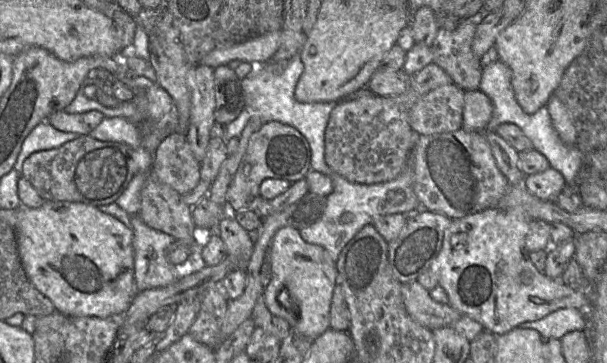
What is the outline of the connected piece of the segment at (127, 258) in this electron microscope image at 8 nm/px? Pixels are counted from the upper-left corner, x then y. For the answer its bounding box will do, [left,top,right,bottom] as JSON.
[17,200,137,318]

